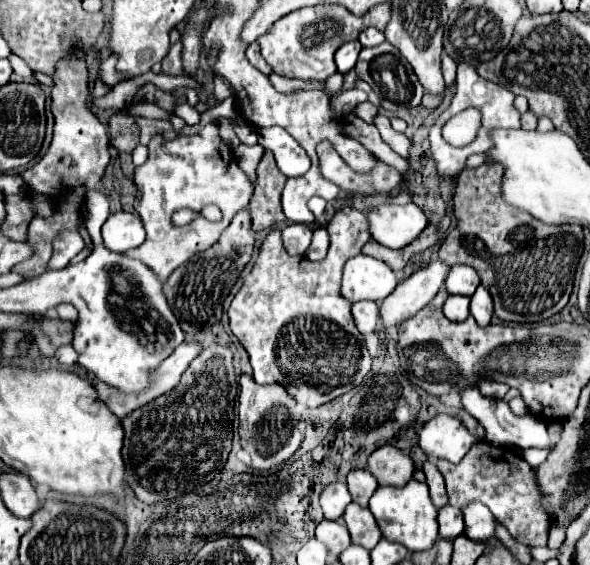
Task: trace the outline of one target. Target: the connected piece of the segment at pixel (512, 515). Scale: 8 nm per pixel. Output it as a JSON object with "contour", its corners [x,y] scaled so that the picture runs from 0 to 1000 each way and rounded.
{"contour":[[[815,779],[798,789],[778,821],[741,814],[741,828],[754,846],[764,896],[785,899],[785,892],[812,885],[876,959],[900,968],[927,966],[934,913],[920,899],[920,871],[910,857],[910,828],[897,825],[876,796],[859,789],[836,789]]]}

